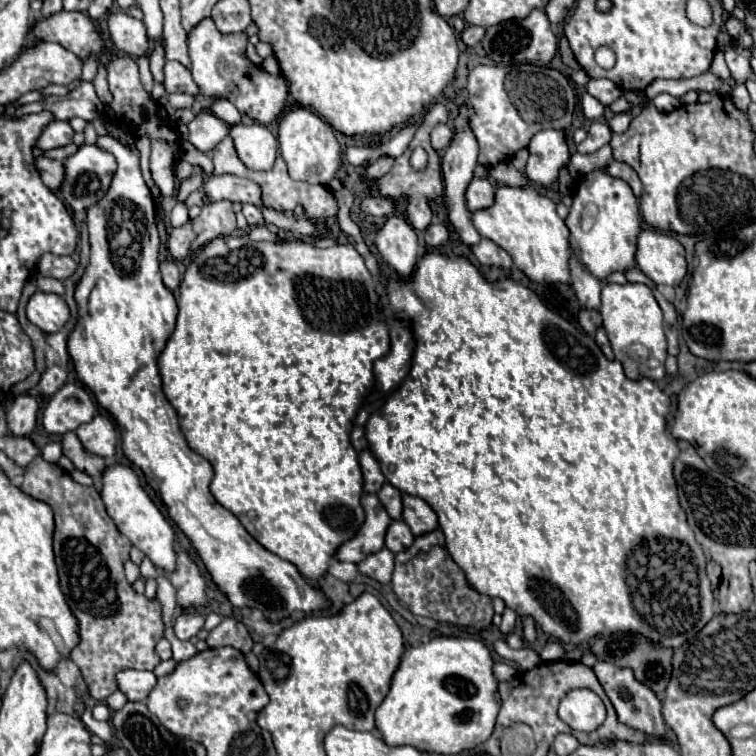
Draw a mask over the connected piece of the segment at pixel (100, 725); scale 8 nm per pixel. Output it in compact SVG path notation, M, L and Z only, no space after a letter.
M84 711L84 713L82 713L82 721L84 721L84 725L88 727L88 731L90 731L90 733L98 735L100 739L104 739L104 743L110 743L110 741L108 741L108 739L112 739L112 729L110 729L110 723L96 721L96 719L92 717L92 713L90 713L90 711Z

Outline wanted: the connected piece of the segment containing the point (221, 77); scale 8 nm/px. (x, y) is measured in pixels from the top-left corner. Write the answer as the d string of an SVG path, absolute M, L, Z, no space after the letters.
M210 17L202 19L190 35L188 35L188 49L190 49L190 59L192 59L192 77L200 91L210 97L218 99L228 99L232 101L244 115L252 117L254 121L268 125L278 119L282 113L286 95L288 95L288 83L282 75L268 75L262 67L252 65L246 57L246 43L248 37L244 33L238 35L222 35L214 21Z

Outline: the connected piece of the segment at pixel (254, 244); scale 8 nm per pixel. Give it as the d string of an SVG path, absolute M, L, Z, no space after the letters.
M216 237L198 249L186 267L184 279L180 283L182 297L178 297L178 323L174 335L166 341L164 351L158 357L158 369L162 377L162 387L166 399L178 411L180 429L188 441L188 447L210 461L214 467L214 481L210 491L214 499L232 511L244 529L270 553L294 563L298 571L308 579L318 579L326 573L328 561L340 543L352 539L360 525L364 523L364 511L360 505L362 497L362 471L358 465L358 453L348 441L352 419L362 407L364 397L374 389L372 367L374 361L384 357L390 349L388 327L378 311L378 285L376 279L364 265L364 259L354 245L334 245L328 249L312 247L310 243L288 243L276 245L270 241L252 241L248 237Z

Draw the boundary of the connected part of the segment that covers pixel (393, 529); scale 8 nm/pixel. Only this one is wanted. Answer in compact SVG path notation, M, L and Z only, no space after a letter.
M392 521L388 531L386 531L386 541L384 545L392 551L392 553L398 553L398 551L404 551L406 547L410 547L410 543L414 541L414 535L410 533L410 527L404 523L404 521Z

